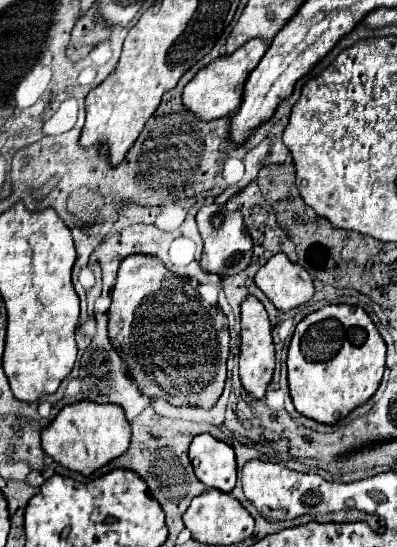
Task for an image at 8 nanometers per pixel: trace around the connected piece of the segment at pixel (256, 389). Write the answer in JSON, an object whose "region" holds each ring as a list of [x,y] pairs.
{"region":[[[249,296],[241,304],[241,356],[239,356],[239,376],[243,388],[253,396],[253,398],[263,398],[265,390],[273,378],[275,370],[275,346],[273,346],[273,336],[271,336],[271,324],[265,306],[255,298]]]}

